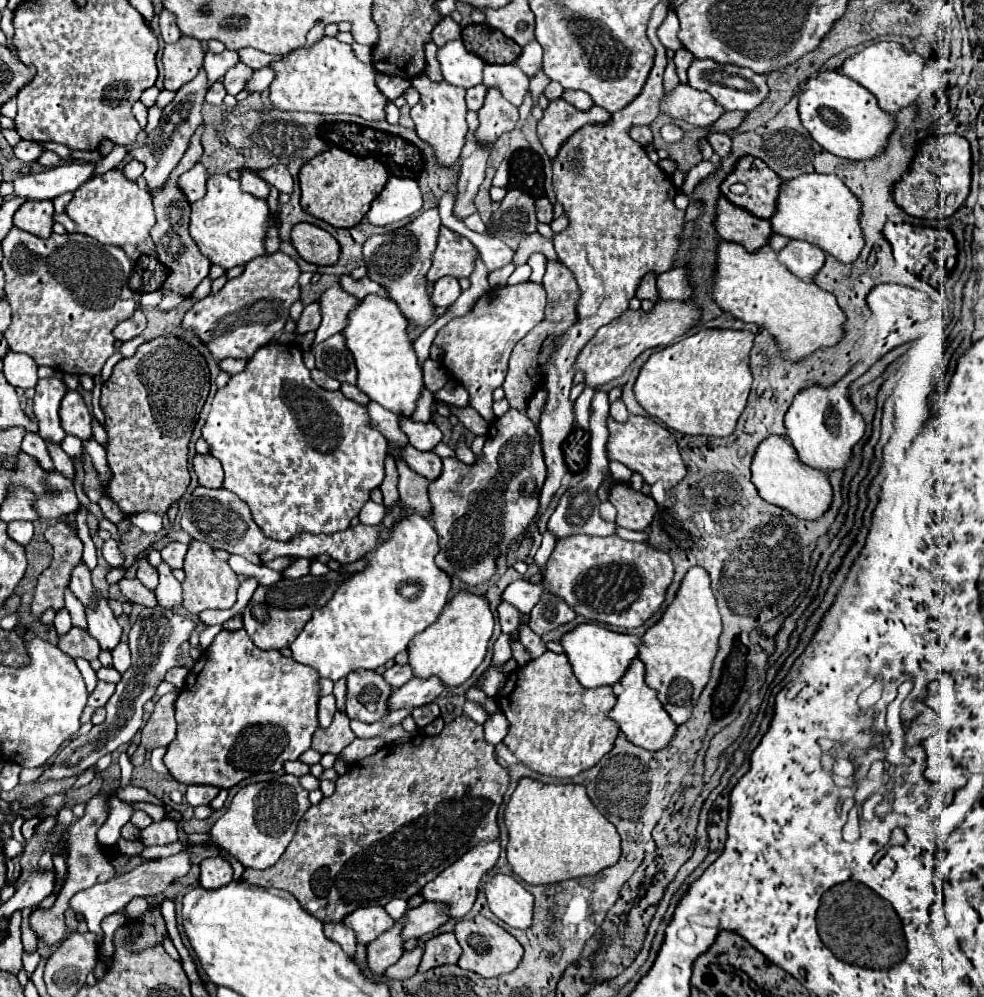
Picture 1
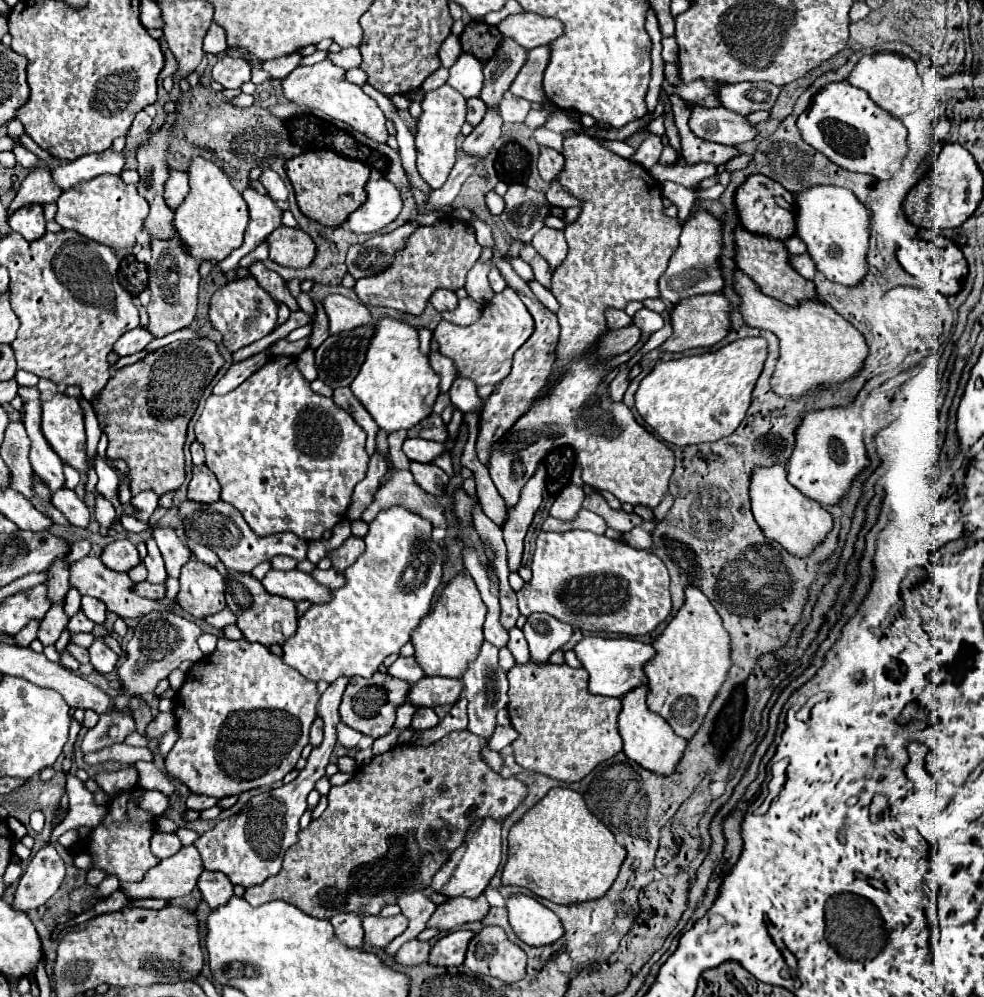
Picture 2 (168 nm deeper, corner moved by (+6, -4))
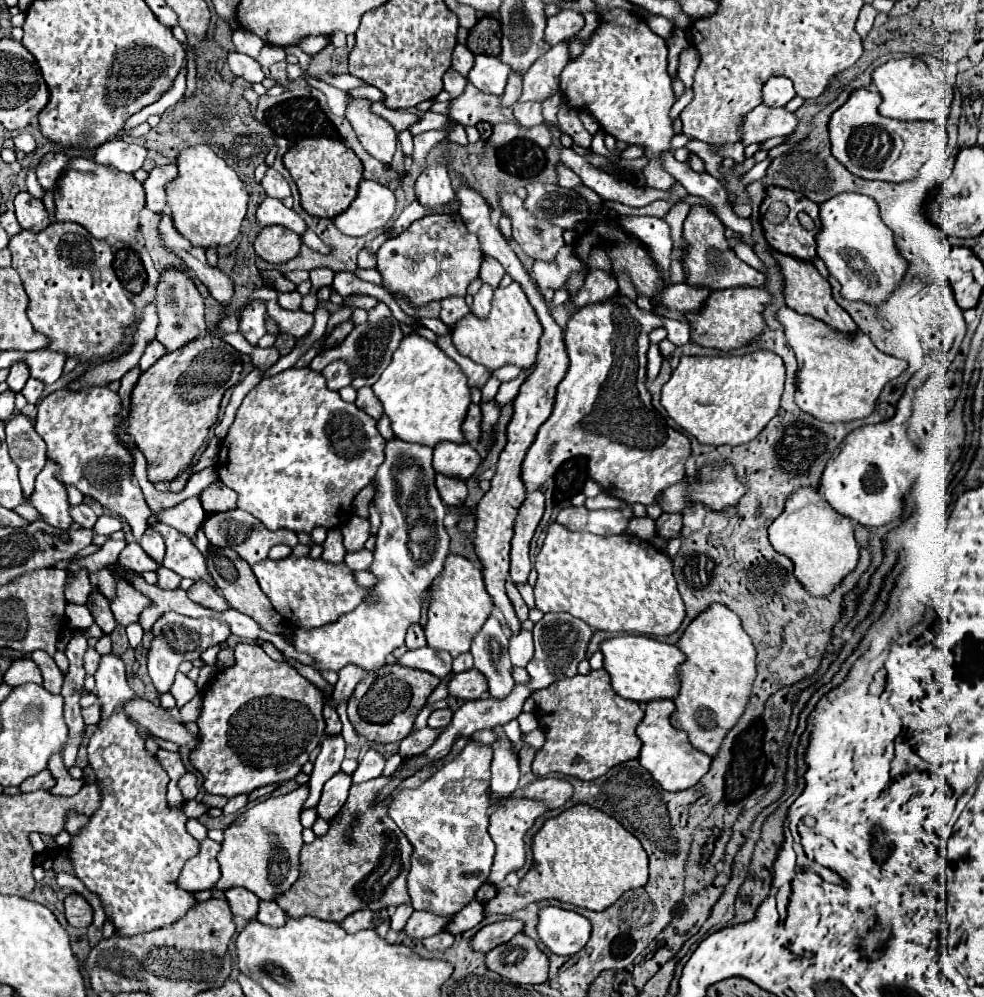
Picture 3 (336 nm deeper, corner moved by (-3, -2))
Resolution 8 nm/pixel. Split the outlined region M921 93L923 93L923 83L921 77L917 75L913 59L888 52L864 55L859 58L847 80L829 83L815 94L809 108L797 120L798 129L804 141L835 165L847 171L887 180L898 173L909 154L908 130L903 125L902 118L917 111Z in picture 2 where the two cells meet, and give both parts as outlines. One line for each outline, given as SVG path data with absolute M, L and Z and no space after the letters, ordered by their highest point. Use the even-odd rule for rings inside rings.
M875 53L860 57L846 81L853 87L866 91L873 102L899 120L917 111L917 105L923 93L923 83L921 83L921 77L917 75L915 61L909 57L899 57L895 53Z
M846 80L829 83L816 93L809 108L799 116L797 125L803 140L825 155L825 158L829 158L832 163L847 171L871 175L876 179L887 180L895 176L910 151L907 145L908 130L902 120L881 109L868 97L866 91L853 87Z

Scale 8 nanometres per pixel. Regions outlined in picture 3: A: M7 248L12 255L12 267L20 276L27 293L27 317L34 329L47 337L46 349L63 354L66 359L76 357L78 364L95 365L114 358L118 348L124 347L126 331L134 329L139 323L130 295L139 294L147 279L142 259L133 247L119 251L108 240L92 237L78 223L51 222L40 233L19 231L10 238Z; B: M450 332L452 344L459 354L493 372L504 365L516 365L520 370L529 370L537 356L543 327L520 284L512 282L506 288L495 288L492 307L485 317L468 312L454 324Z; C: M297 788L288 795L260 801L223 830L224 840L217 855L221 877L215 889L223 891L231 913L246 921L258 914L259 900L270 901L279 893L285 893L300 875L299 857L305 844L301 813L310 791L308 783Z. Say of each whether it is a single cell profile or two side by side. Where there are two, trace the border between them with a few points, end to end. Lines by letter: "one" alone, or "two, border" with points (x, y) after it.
A: two, border (114, 248), (112, 266), (119, 283), (129, 295)
B: one
C: two, border (223, 892), (232, 886), (244, 886), (259, 899)

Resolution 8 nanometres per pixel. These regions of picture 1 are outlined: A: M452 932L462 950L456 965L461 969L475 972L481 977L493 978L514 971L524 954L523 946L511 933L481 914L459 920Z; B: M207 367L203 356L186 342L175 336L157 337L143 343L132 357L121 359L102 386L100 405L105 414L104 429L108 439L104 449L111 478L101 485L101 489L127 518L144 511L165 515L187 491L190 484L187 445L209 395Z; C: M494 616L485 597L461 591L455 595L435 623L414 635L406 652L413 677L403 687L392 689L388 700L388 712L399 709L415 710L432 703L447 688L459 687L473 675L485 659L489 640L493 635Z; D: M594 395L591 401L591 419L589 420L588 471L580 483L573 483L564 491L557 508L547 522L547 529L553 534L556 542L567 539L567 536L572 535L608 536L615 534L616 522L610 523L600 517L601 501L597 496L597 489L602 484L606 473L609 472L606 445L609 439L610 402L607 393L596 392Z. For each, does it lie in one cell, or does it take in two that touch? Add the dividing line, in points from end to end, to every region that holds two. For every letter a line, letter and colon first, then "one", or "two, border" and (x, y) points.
A: one
B: one
C: two, border (413, 676), (423, 678), (435, 676), (446, 688)
D: one

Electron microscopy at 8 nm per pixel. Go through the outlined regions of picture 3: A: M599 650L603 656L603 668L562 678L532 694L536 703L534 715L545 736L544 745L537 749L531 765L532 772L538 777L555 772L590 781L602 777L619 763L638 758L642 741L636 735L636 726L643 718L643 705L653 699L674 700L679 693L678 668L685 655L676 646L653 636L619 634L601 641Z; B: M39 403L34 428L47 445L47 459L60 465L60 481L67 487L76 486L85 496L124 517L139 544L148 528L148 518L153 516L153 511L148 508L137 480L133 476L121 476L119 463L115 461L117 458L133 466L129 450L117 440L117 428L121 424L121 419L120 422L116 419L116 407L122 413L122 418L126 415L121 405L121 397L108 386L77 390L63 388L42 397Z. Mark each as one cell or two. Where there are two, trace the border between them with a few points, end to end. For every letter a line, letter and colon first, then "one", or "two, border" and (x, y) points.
A: two, border (604, 668), (610, 677), (608, 681), (612, 689), (623, 698), (636, 701), (642, 705)
B: one

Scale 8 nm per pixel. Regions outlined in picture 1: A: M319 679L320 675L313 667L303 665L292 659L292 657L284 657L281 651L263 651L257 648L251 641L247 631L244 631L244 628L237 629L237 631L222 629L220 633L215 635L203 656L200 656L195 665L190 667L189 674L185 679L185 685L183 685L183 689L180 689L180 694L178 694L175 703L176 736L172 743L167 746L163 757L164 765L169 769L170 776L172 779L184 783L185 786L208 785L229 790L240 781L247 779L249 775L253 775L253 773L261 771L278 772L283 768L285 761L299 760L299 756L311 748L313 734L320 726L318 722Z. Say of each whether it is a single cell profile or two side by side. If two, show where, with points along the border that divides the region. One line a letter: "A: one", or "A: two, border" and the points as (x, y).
A: one

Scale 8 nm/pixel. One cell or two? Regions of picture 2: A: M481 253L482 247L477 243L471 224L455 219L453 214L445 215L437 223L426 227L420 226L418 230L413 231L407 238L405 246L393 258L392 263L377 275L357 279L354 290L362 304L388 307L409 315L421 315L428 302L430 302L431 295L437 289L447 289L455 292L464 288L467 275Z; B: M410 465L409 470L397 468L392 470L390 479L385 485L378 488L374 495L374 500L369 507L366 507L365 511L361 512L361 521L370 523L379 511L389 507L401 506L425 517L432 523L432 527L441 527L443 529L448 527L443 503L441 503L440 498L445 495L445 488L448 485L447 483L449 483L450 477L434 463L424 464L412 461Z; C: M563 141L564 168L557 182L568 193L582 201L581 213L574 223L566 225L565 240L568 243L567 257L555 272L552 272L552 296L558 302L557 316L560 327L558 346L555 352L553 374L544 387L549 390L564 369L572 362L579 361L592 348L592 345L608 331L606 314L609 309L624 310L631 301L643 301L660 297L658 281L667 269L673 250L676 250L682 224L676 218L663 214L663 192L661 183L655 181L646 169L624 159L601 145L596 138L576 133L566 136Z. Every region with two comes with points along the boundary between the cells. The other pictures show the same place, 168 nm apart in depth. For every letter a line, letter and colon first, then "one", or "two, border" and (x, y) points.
A: one
B: two, border (409, 470), (414, 480), (420, 486), (439, 498)
C: one

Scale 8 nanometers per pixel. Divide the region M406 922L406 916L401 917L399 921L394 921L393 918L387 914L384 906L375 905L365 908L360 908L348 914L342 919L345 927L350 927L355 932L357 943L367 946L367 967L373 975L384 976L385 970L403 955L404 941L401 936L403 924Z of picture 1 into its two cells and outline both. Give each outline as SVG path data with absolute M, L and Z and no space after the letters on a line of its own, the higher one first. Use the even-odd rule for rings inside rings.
M375 905L360 908L342 919L345 927L350 927L355 932L357 943L368 945L376 937L393 927L396 921L387 914L384 906Z
M406 916L393 924L391 929L382 933L367 946L367 967L373 975L384 976L385 970L403 955L404 941L401 936Z

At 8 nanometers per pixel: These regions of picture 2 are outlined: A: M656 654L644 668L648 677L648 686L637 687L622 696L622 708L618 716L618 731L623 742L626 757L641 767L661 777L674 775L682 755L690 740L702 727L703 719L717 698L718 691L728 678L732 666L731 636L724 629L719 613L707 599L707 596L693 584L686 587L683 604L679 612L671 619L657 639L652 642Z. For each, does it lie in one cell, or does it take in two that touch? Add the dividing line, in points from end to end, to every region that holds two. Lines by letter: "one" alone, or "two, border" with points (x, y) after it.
A: two, border (648, 686), (645, 702), (647, 707), (652, 712), (658, 714), (677, 734), (687, 740)

